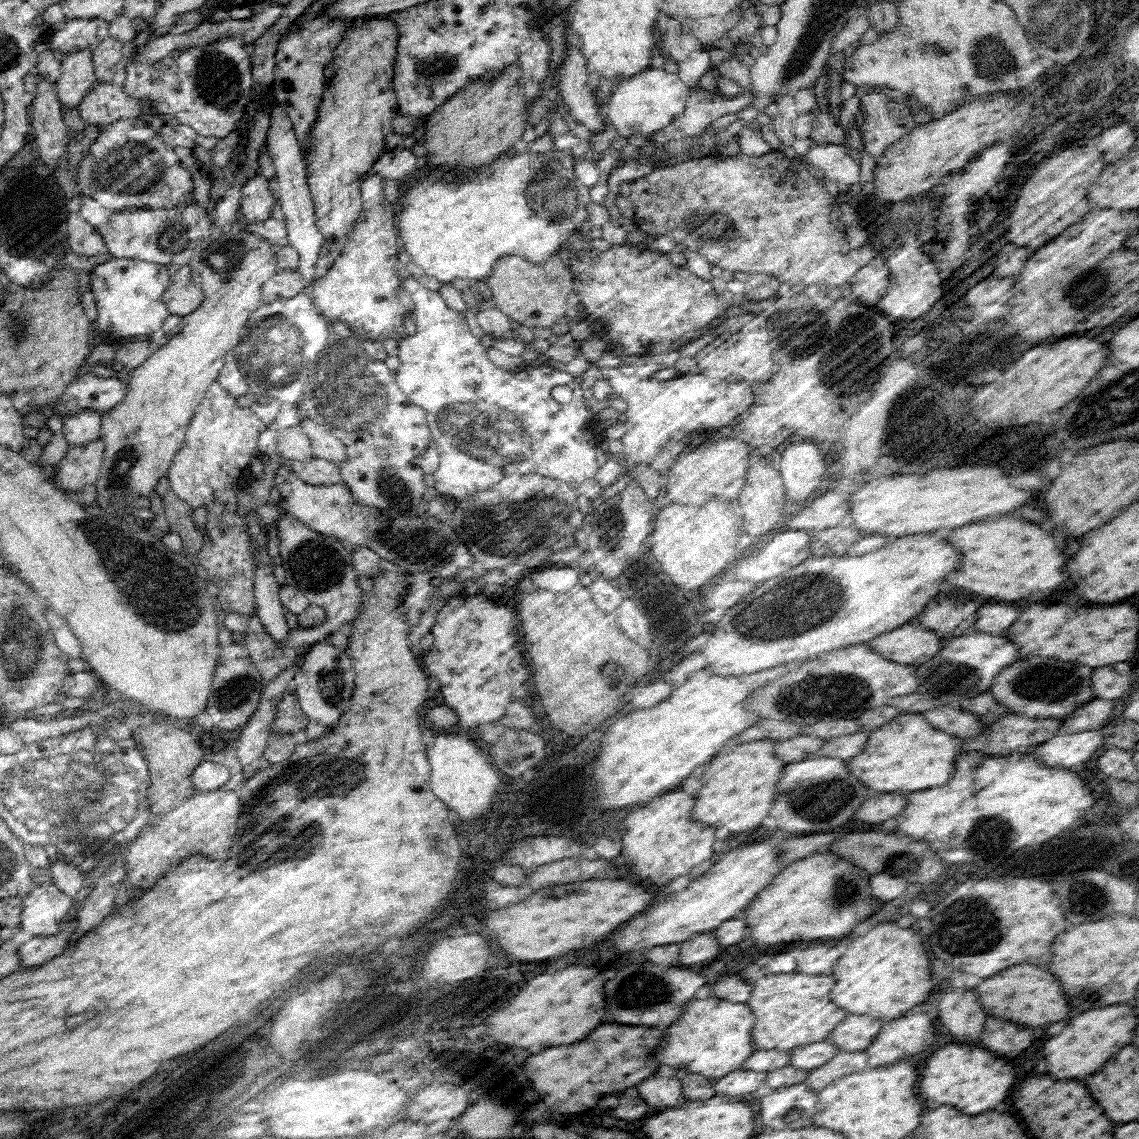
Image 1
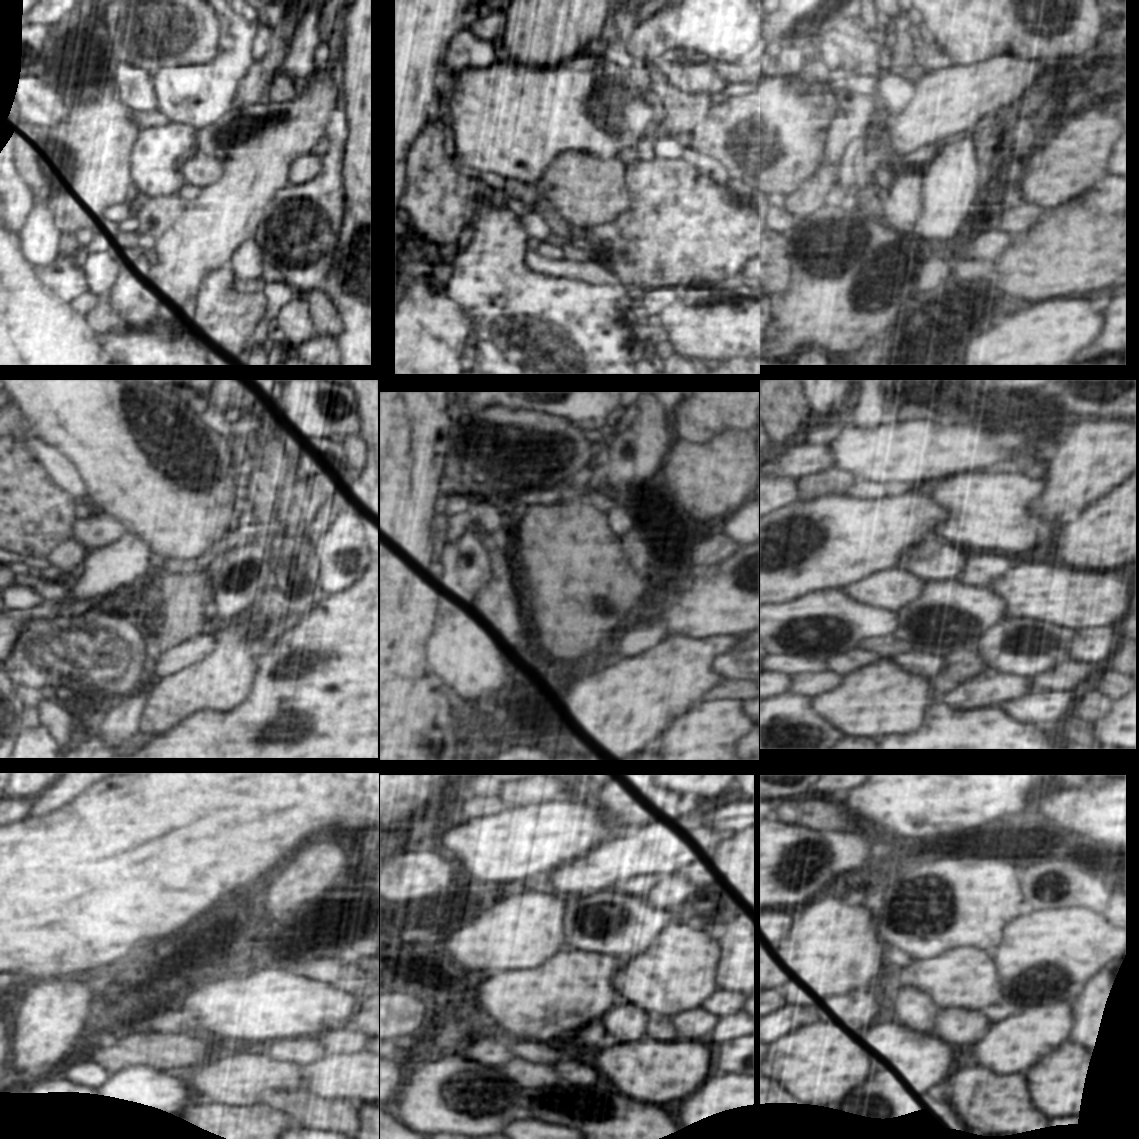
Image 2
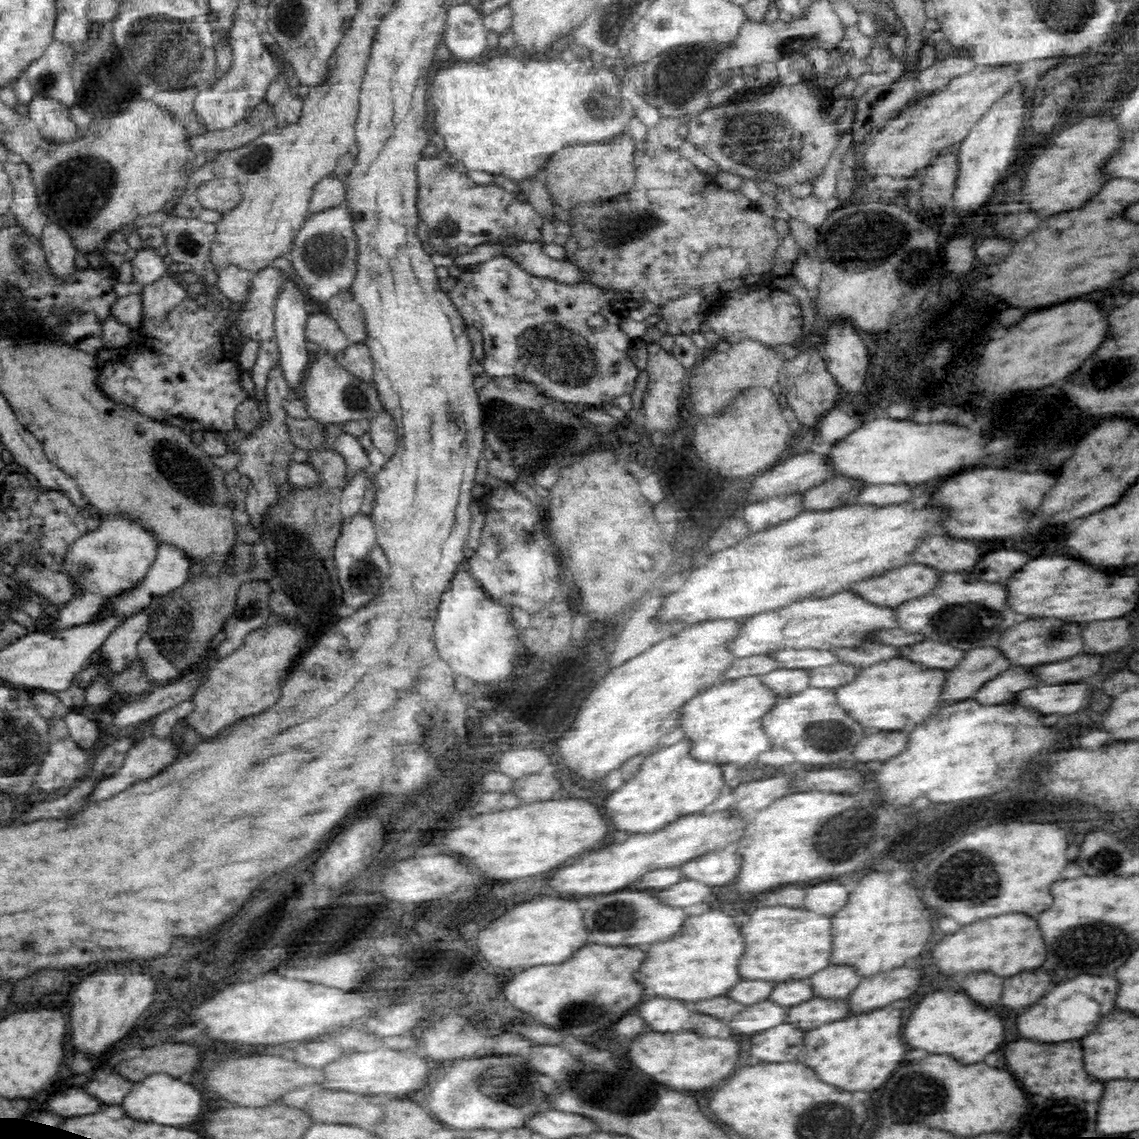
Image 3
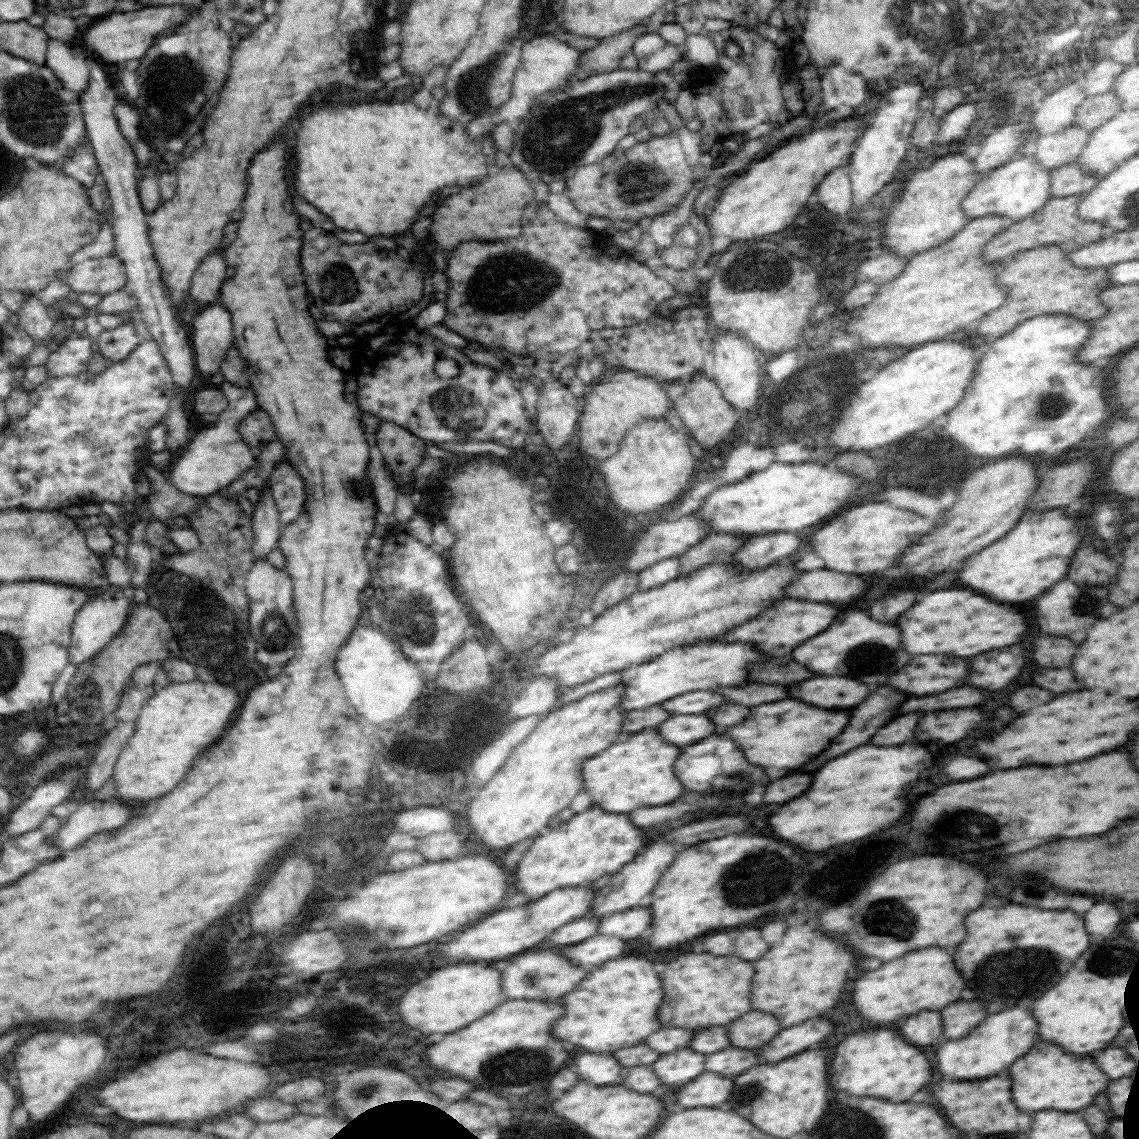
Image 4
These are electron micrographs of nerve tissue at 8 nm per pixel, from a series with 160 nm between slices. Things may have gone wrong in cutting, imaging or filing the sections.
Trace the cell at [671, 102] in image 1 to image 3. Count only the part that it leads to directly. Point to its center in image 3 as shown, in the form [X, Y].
[680, 17]

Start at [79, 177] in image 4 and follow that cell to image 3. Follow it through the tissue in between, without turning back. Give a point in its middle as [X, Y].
[181, 102]

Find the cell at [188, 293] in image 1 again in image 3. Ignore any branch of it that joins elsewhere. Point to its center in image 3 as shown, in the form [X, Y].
[222, 195]

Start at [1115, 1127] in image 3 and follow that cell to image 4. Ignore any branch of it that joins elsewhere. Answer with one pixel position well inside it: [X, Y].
[1056, 1138]

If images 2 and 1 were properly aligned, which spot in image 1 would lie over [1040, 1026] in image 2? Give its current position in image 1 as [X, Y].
[1086, 1041]

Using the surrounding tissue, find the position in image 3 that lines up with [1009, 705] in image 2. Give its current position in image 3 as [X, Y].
[1049, 696]

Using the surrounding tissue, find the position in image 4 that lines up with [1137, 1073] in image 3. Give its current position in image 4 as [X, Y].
[1078, 1095]

